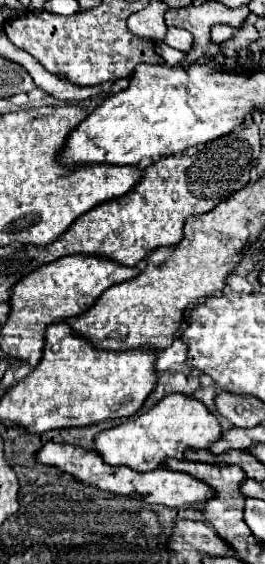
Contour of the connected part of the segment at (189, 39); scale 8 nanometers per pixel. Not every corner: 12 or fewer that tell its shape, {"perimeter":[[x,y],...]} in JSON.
{"perimeter":[[169,27],[165,43],[179,51],[189,51],[193,35],[183,29]]}

